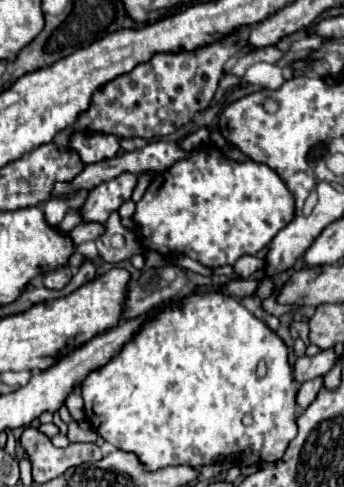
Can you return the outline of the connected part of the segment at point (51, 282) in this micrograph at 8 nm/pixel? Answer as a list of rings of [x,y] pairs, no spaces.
[[[64,266],[64,268],[58,268],[58,270],[54,270],[54,272],[44,274],[44,276],[42,276],[42,282],[44,282],[46,288],[58,290],[58,288],[64,288],[64,286],[70,282],[70,278],[72,278],[72,272],[70,272],[68,266]]]

